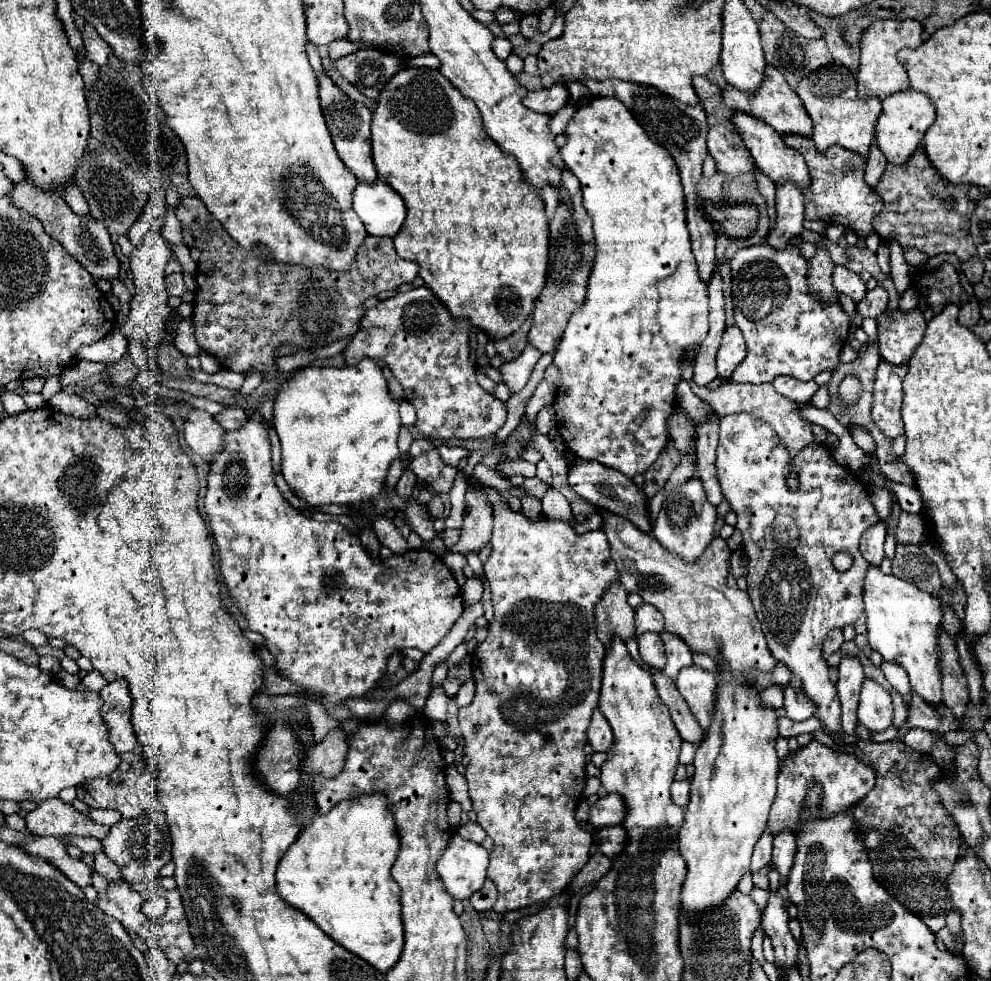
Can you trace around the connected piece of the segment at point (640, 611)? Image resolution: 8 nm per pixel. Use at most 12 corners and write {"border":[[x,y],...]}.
{"border":[[644,603],[636,609],[636,633],[664,631],[664,617]]}

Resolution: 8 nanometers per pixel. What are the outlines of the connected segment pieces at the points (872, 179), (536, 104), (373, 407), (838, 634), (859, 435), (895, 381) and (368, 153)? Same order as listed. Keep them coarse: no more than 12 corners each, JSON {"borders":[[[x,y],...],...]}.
{"borders":[[[876,143],[870,147],[864,181],[876,187],[886,169]],[[566,85],[530,91],[524,105],[558,113],[568,105]],[[306,367],[274,401],[308,505],[372,501],[400,457],[380,367]],[[832,629],[822,645],[822,657],[828,659],[844,643],[842,631]],[[864,427],[854,431],[860,449],[872,453],[876,449],[872,435]],[[908,361],[876,369],[872,421],[904,435],[900,405]],[[320,79],[320,103],[342,163],[376,183],[366,105]]]}

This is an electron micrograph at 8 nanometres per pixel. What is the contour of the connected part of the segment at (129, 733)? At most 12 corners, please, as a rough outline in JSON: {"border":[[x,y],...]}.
{"border":[[126,679],[100,691],[110,743],[118,753],[142,749],[132,725]]}

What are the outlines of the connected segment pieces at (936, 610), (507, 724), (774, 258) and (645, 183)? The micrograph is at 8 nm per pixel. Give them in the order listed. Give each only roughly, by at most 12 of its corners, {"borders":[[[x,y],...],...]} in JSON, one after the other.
{"borders":[[[868,565],[868,643],[942,703],[942,603]],[[494,487],[458,723],[504,915],[564,891],[618,583]],[[796,245],[732,257],[748,355],[736,383],[834,371],[842,307],[820,307]],[[612,97],[566,127],[596,261],[554,355],[572,455],[668,443],[708,335],[676,163]]]}

